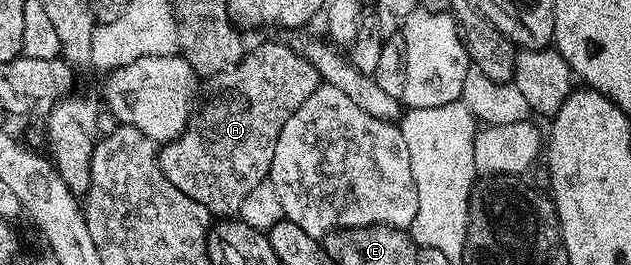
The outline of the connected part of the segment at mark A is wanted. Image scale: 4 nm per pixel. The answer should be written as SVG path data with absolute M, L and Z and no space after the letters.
M274 43L258 47L255 51L247 50L235 67L228 69L224 73L211 75L205 80L206 88L204 86L201 88L200 98L193 104L193 111L190 112L190 119L187 121L182 135L178 139L165 144L158 151L158 164L168 182L176 185L176 189L180 189L180 193L184 193L189 199L196 201L205 211L210 212L211 216L237 216L240 205L244 205L244 197L248 197L248 193L252 193L252 189L256 189L256 185L267 182L270 166L272 165L272 153L276 153L276 141L280 137L280 129L284 129L284 125L288 122L288 117L292 117L292 113L296 113L296 109L300 109L300 105L304 105L304 101L308 101L308 97L312 97L312 93L320 86L318 74L315 73L313 67L299 58L299 56L298 59L294 55L289 55L284 48L277 47Z

